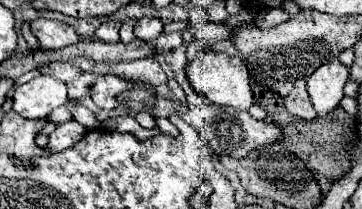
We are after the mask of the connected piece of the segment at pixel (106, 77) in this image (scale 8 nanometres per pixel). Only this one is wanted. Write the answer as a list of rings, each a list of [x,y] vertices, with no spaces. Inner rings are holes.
[[[101,74],[97,76],[97,82],[91,88],[91,98],[99,108],[119,108],[121,102],[117,100],[117,94],[129,90],[133,86],[133,80],[129,78],[121,78],[115,74]]]

